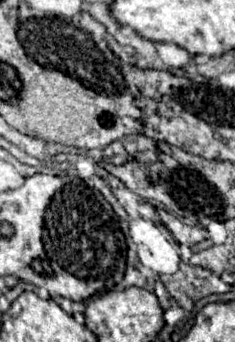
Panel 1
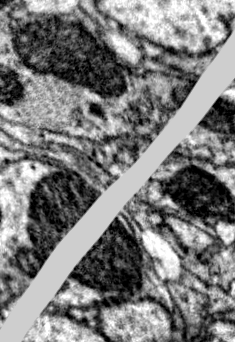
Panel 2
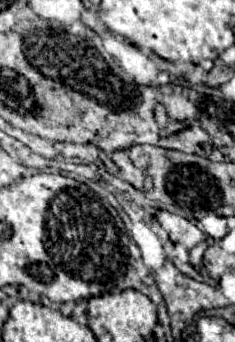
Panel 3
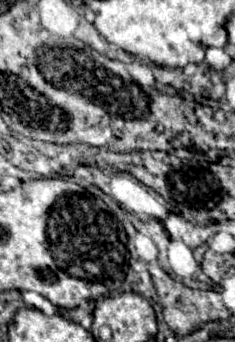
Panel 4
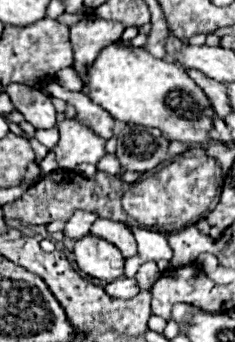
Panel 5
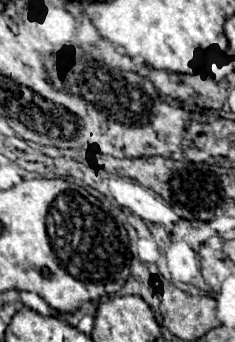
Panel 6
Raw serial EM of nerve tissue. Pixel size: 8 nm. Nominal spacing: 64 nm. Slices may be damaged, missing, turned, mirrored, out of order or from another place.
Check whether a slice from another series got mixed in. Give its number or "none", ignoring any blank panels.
5

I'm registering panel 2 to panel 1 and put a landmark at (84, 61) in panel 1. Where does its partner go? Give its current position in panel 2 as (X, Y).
(78, 52)

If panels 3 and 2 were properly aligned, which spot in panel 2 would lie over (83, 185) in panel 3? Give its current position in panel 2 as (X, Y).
(75, 177)

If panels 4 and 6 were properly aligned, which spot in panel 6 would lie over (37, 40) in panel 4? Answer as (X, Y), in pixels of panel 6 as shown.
(34, 40)

